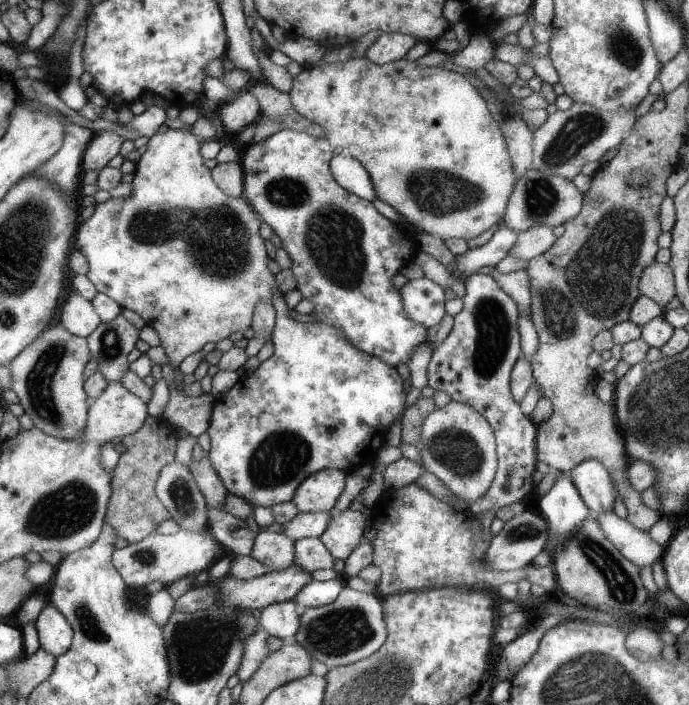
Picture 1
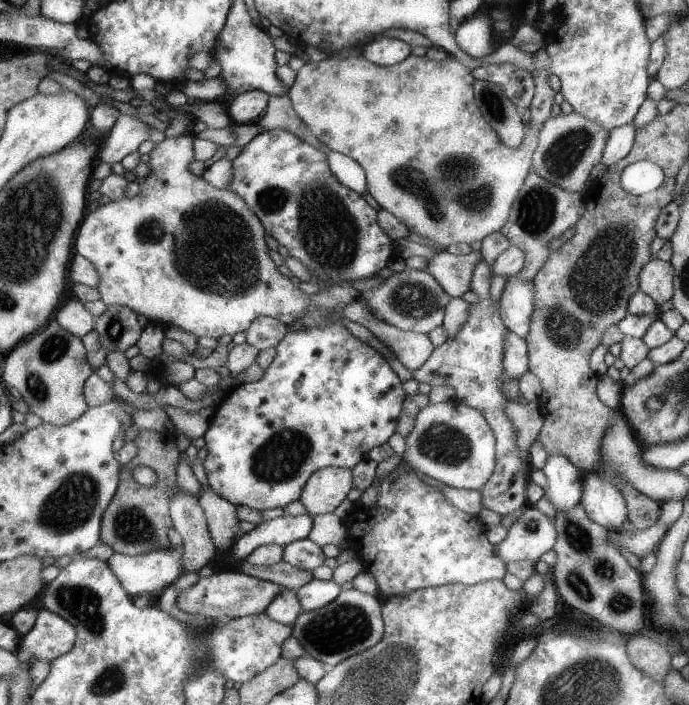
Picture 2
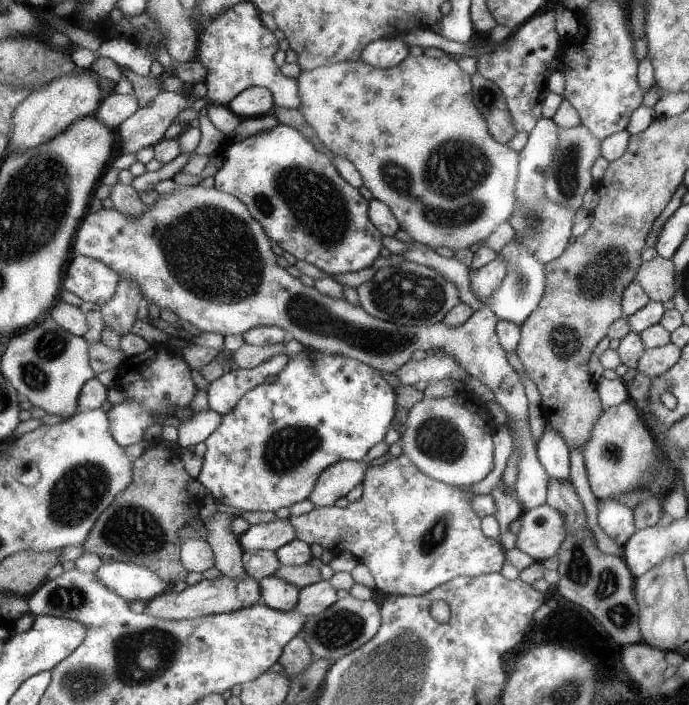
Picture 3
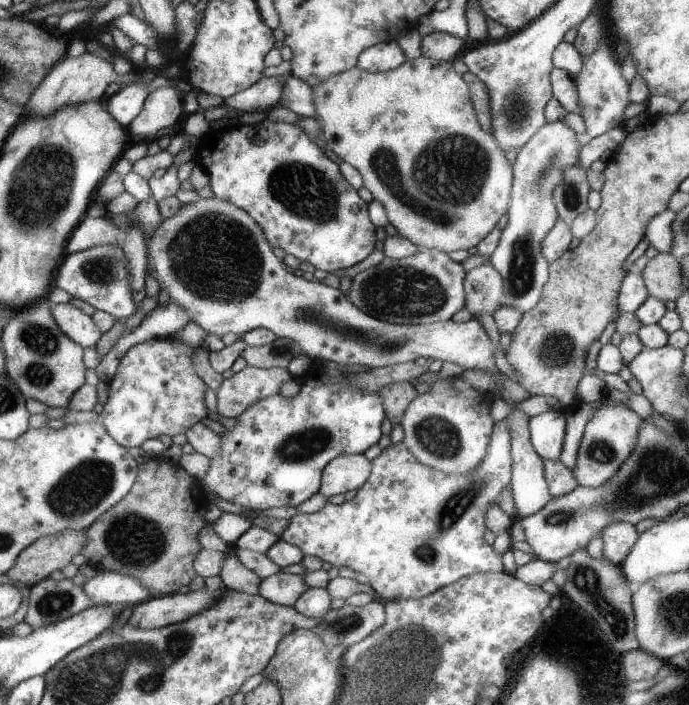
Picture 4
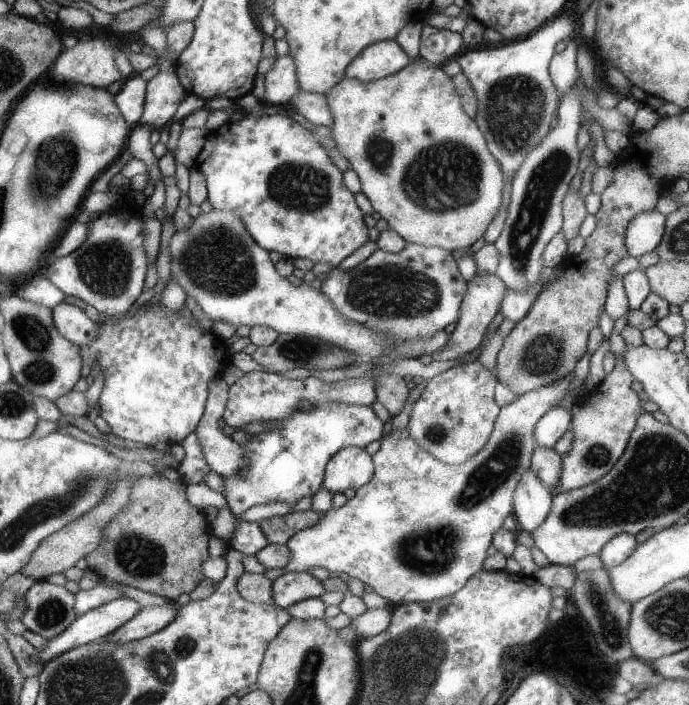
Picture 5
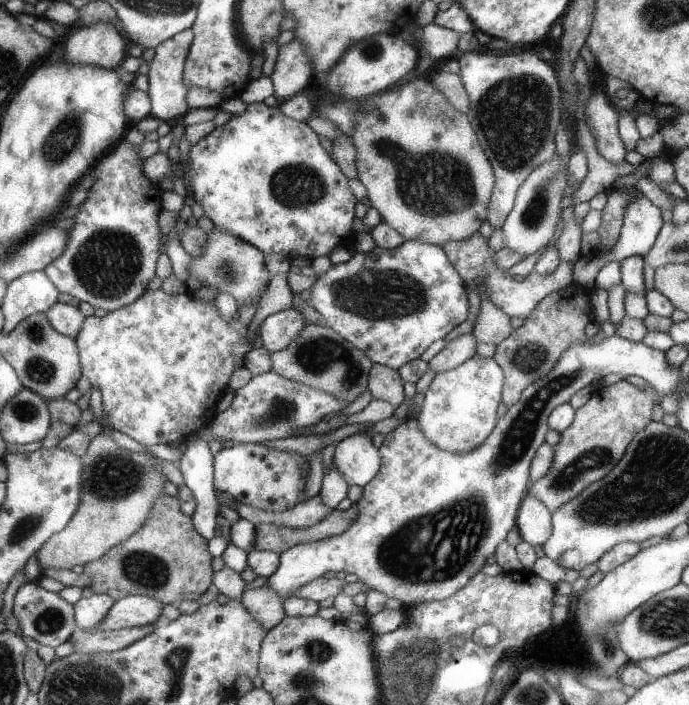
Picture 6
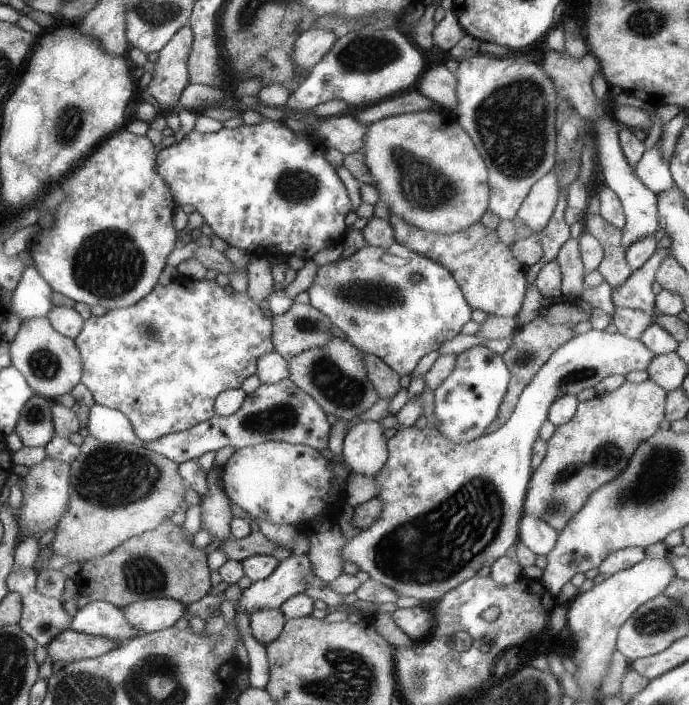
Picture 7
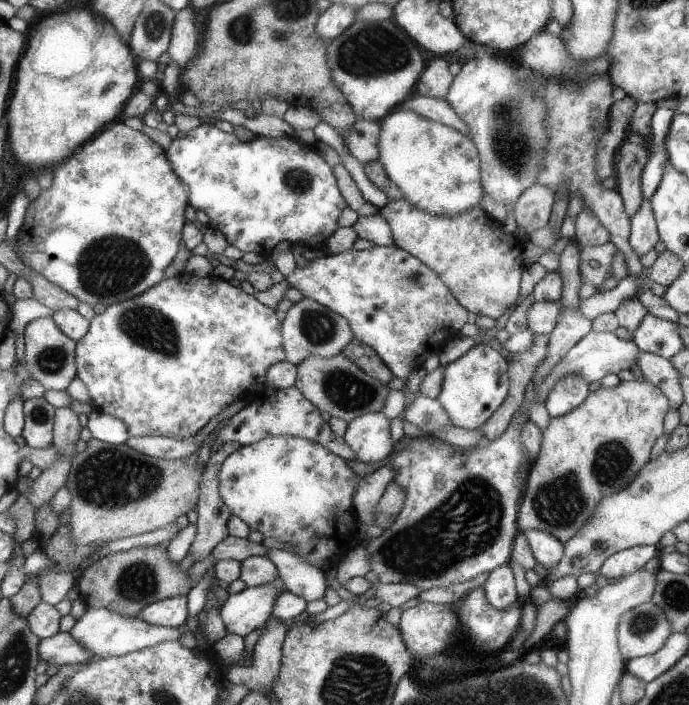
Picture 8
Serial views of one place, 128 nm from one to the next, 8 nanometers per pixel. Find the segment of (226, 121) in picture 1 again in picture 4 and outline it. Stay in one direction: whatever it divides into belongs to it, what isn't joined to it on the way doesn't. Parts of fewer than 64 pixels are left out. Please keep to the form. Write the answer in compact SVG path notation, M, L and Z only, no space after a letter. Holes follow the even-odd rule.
M283 76L259 77L249 88L222 99L221 105L237 113L267 110L277 104L283 83Z

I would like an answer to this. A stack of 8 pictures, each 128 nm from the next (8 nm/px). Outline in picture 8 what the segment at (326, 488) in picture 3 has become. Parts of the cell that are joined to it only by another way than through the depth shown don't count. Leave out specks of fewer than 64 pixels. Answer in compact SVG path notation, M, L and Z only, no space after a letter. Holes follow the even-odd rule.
M381 411L365 413L347 423L342 439L361 462L377 462L391 454L389 419Z

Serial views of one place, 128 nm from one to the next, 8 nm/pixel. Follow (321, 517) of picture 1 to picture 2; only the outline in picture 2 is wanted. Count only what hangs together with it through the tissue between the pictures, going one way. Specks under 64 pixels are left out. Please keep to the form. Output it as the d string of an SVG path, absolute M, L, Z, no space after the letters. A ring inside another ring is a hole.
M308 513L295 517L279 516L274 520L262 521L255 525L250 532L235 537L232 548L227 552L225 562L239 563L255 548L263 545L285 547L297 540L305 539L312 528L313 517Z

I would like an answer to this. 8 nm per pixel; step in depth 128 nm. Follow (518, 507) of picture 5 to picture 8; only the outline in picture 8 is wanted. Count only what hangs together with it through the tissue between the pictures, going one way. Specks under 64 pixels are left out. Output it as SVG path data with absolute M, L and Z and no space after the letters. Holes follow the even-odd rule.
M536 530L522 531L529 548L537 563L544 566L548 572L556 565L562 556L563 545L554 536Z

